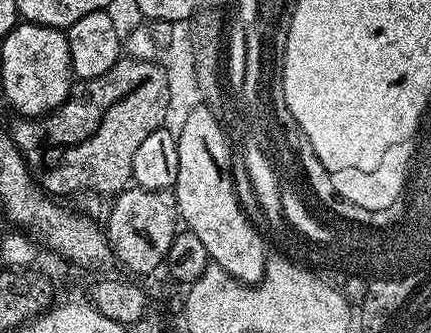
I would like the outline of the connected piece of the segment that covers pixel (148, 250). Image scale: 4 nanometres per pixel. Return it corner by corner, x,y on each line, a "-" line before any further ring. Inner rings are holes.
126,188
125,192
116,194
113,210
109,213
107,236
112,256
117,257
121,265
126,265
133,273
153,273
160,270
165,263
165,256
171,247
173,238
179,229
177,203
172,192
163,189

